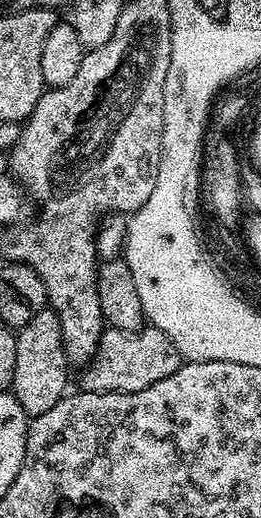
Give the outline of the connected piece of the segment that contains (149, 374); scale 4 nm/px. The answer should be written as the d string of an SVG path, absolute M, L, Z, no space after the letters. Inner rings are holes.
M145 326L138 332L123 332L117 328L105 327L96 347L96 353L83 365L78 384L81 392L137 392L170 378L182 363L180 351L170 342L162 330Z

